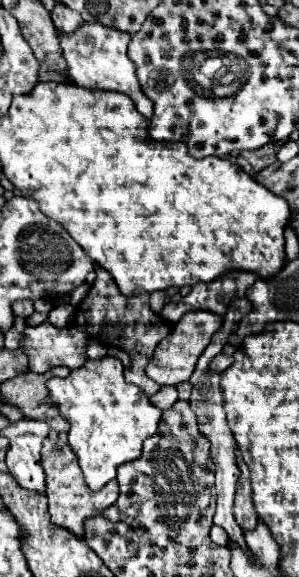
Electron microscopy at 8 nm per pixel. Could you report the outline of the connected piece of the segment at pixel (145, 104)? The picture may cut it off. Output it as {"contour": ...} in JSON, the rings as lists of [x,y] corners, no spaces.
{"contour":[[[98,22],[84,24],[82,28],[78,28],[70,36],[60,34],[62,52],[64,52],[64,58],[68,62],[68,70],[70,70],[74,84],[88,88],[88,90],[122,92],[122,94],[130,96],[134,106],[138,108],[138,112],[150,120],[154,104],[140,88],[138,76],[136,76],[136,64],[128,58],[128,42],[130,42],[130,34],[118,32],[114,28],[106,28]]]}

